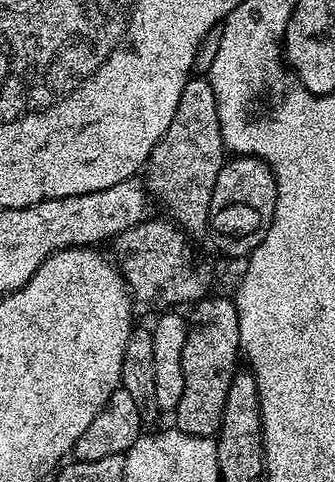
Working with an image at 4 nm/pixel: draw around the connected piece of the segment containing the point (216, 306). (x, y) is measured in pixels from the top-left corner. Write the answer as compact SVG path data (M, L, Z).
M230 297L200 298L189 310L189 325L183 353L185 392L181 392L181 400L173 411L174 429L180 430L182 434L202 438L218 435L223 422L226 397L229 396L230 384L237 373L235 361L240 361L240 358L239 325L234 301Z

